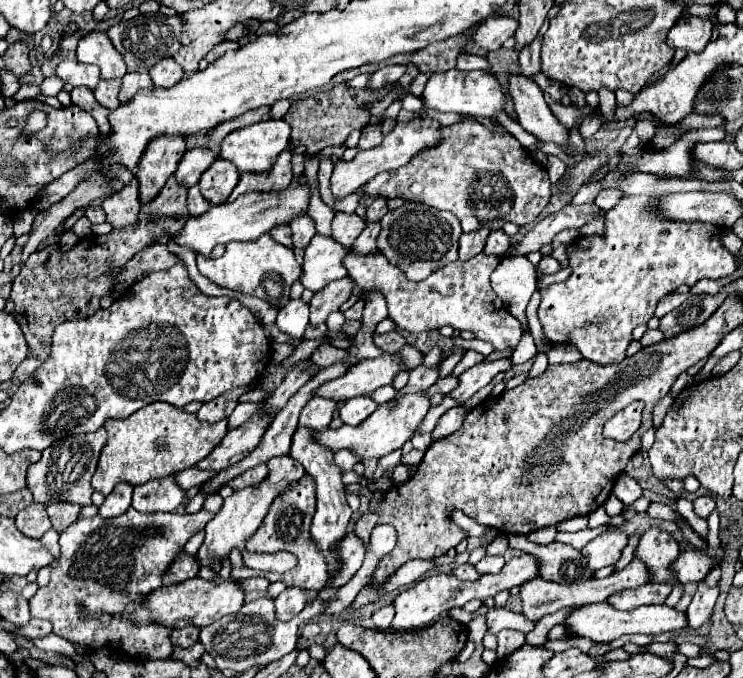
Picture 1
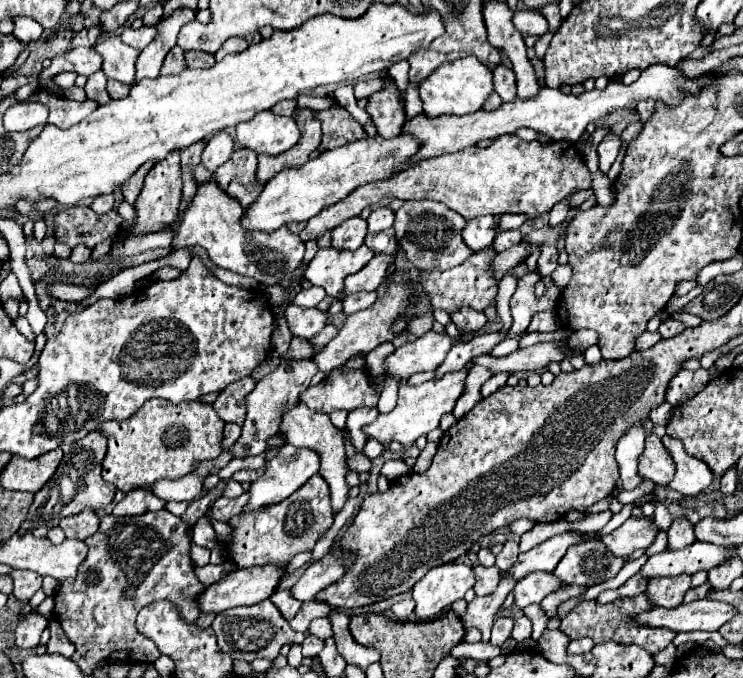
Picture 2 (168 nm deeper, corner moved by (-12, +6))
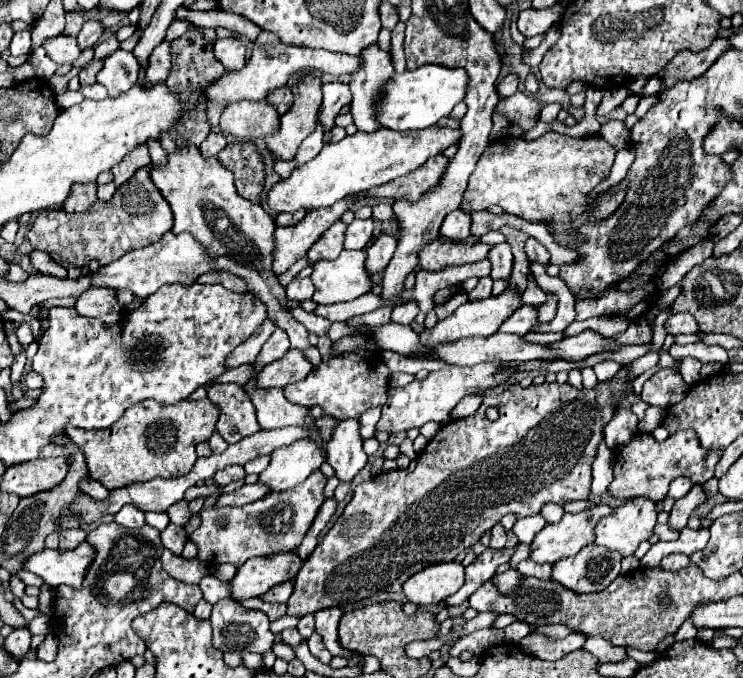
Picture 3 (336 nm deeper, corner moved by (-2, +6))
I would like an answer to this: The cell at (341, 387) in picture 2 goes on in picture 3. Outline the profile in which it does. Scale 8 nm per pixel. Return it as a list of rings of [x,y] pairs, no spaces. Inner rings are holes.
[[[300,306],[292,308],[292,316],[302,322],[308,332],[316,334],[316,346],[322,352],[322,362],[318,368],[310,370],[310,374],[298,382],[298,384],[288,384],[284,388],[284,396],[290,398],[294,404],[300,406],[322,406],[328,416],[334,416],[336,420],[346,420],[346,418],[358,418],[364,410],[372,406],[380,406],[386,402],[386,392],[388,392],[388,378],[390,372],[386,364],[382,362],[382,356],[378,352],[346,352],[342,356],[330,356],[330,346],[332,340],[324,334],[328,334],[328,326],[332,324],[330,320],[324,320],[318,314],[308,314]]]

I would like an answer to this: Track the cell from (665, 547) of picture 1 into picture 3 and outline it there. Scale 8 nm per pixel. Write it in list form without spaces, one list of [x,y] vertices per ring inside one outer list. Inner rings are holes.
[[[696,484],[684,498],[676,500],[676,504],[674,504],[672,512],[670,512],[670,518],[668,518],[670,530],[680,532],[680,530],[686,526],[692,510],[694,510],[698,504],[702,504],[704,500],[706,500],[706,494],[704,494],[704,490],[702,490],[698,484]]]

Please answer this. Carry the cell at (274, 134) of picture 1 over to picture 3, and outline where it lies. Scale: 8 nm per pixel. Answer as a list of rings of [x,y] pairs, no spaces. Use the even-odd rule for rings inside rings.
[[[248,102],[232,104],[230,108],[224,108],[220,116],[220,128],[226,136],[232,136],[236,140],[258,140],[266,136],[278,134],[280,116],[276,108],[270,102]]]

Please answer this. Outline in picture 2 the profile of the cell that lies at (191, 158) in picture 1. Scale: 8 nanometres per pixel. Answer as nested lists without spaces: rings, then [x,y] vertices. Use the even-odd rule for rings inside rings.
[[[218,132],[208,140],[208,146],[202,152],[202,164],[210,170],[216,172],[218,166],[228,162],[230,154],[234,152],[234,140],[228,132]]]

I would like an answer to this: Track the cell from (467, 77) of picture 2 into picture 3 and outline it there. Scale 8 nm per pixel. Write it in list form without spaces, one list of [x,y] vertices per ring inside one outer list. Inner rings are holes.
[[[426,64],[426,66],[420,66],[418,70],[406,70],[404,74],[394,74],[390,84],[382,92],[378,120],[382,122],[384,128],[392,128],[392,130],[422,130],[422,128],[434,126],[442,116],[448,116],[452,108],[466,98],[468,80],[470,78],[464,68],[448,68],[438,64]]]

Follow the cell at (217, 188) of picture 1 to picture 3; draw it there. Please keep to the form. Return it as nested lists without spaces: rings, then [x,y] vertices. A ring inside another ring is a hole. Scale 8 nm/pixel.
[[[232,142],[218,154],[220,164],[234,174],[236,190],[250,202],[260,202],[264,188],[262,158],[252,142]]]

